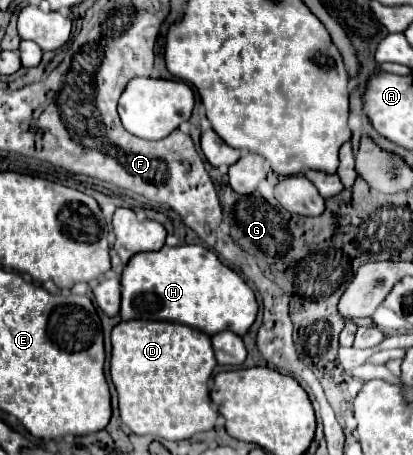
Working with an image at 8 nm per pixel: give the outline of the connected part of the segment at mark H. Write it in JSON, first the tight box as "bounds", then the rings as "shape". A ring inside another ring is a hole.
{"bounds":[122,245,258,335],"shape":[[[200,245],[168,247],[160,251],[136,253],[122,271],[122,321],[130,319],[160,319],[176,321],[206,335],[216,335],[224,329],[244,335],[256,319],[258,303],[254,291],[244,279],[226,267],[214,251]]]}

